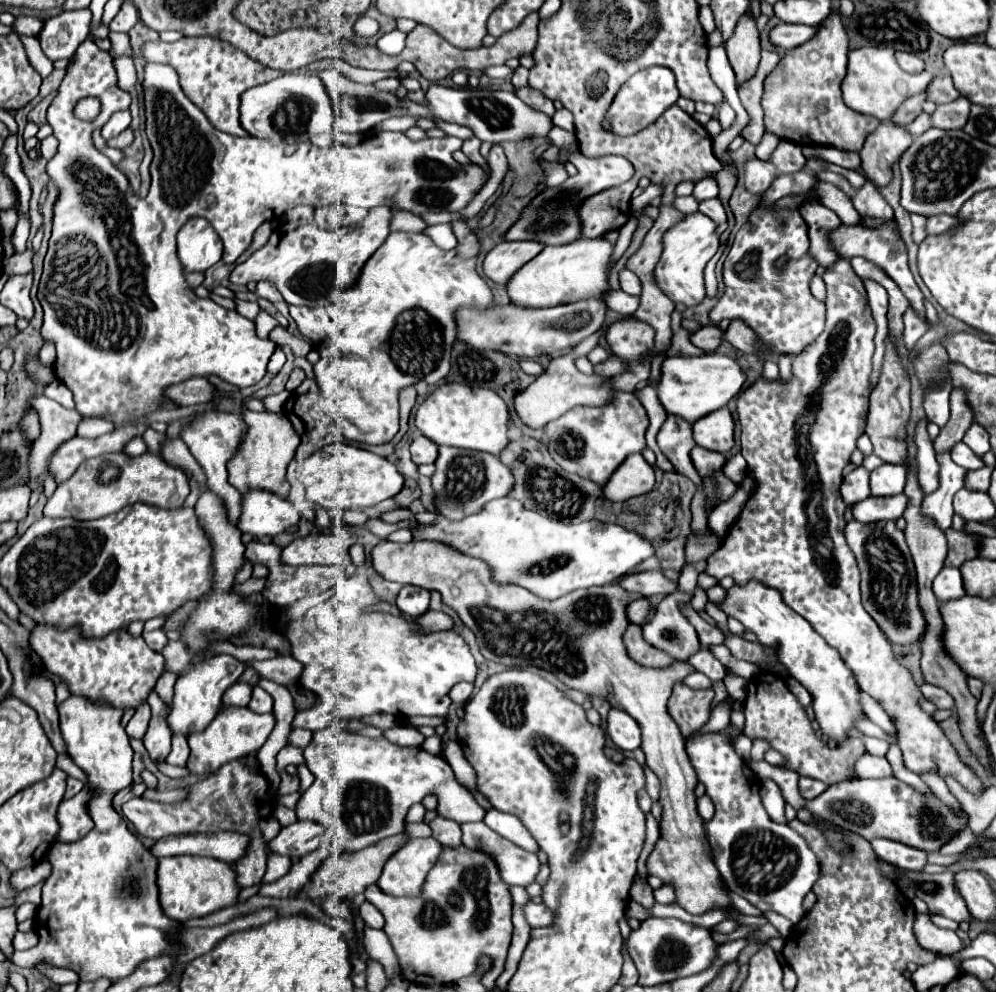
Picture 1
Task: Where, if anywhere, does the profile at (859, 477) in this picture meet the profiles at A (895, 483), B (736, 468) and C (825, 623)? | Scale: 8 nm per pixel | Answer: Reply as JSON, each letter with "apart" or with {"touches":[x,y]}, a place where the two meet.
{"A":{"touches":[868,483]},"B":"apart","C":{"touches":[840,494]}}

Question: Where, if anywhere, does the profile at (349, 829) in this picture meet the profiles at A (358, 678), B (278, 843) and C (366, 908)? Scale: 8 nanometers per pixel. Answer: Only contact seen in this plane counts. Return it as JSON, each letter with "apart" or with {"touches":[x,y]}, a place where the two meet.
{"A":{"touches":[326,726]},"B":{"touches":[315,822]},"C":"apart"}

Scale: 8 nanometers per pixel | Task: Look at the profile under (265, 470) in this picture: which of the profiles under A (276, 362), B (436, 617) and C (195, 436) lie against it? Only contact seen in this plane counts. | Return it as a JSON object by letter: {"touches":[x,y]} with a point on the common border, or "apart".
{"A":"apart","B":"apart","C":{"touches":[235,454]}}

